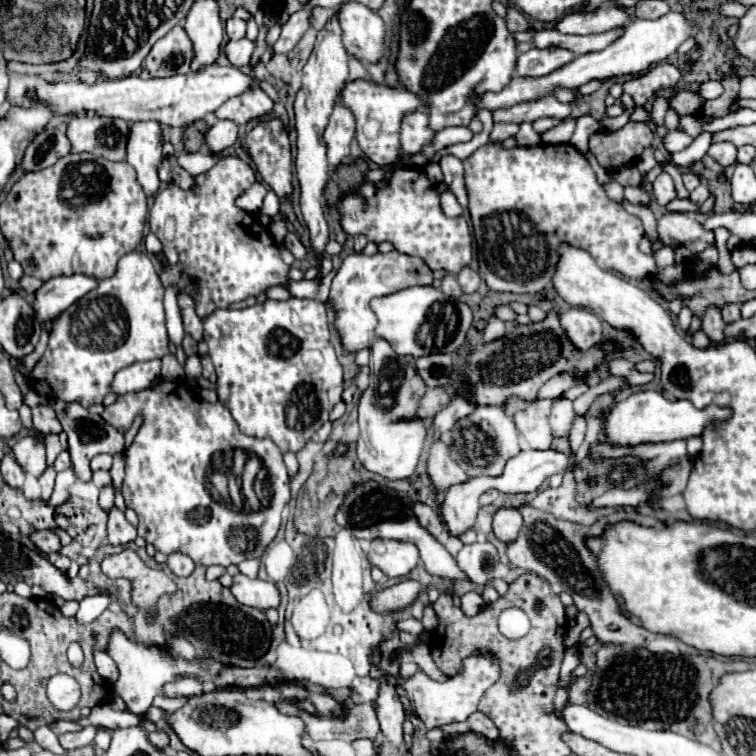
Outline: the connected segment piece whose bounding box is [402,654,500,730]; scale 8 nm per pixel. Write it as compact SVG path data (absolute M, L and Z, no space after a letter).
M474 654L472 658L466 658L464 670L458 676L452 676L448 682L434 682L422 670L418 670L414 676L404 680L402 686L408 694L408 698L412 700L416 714L430 730L430 728L438 728L438 726L444 726L450 722L462 722L470 714L474 714L482 694L486 692L486 688L492 686L492 682L496 682L498 676L500 676L500 668L498 668L496 658L492 658L490 654Z

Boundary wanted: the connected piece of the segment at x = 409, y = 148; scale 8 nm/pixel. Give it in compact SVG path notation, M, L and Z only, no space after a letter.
M416 112L416 114L408 114L408 118L404 118L404 126L402 126L402 154L404 156L414 156L418 152L422 152L424 144L432 144L434 142L436 132L428 126L428 114L426 112Z

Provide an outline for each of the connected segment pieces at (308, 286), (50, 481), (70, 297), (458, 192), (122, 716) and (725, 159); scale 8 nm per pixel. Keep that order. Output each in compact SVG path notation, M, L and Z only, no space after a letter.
M334 270L320 278L320 280L302 280L302 282L288 282L288 290L296 296L296 298L312 298L318 302L326 302L328 300L328 292L330 292L330 282L334 278Z
M46 468L46 472L38 478L40 488L42 488L42 498L48 500L52 496L52 488L54 488L54 480L56 480L56 470L54 468Z
M72 274L48 280L34 298L38 320L44 324L52 324L56 314L62 314L72 302L80 300L84 294L94 290L98 280L86 274Z
M444 156L440 160L440 168L442 168L442 174L444 174L444 182L450 186L448 190L458 198L460 206L466 208L468 206L468 196L466 196L466 188L458 188L464 184L464 168L462 168L462 162L454 156Z
M102 704L102 706L96 706L90 716L80 718L78 722L80 722L82 726L90 726L90 724L98 724L98 726L100 726L100 724L102 724L102 726L106 726L106 728L116 730L116 728L120 728L120 726L124 726L124 728L128 728L128 726L138 726L138 724L140 724L140 718L136 718L136 714L116 712L116 710L112 710L108 704Z
M720 142L720 144L710 144L708 156L714 158L722 166L736 164L736 146L732 142Z

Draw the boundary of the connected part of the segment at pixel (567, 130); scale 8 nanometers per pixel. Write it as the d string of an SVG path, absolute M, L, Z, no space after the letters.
M568 118L568 120L560 122L558 126L554 126L552 130L544 132L542 142L544 144L566 144L566 142L570 142L572 132L574 132L574 122L576 122L574 118Z

